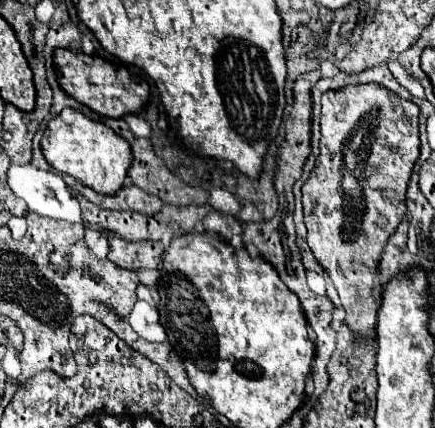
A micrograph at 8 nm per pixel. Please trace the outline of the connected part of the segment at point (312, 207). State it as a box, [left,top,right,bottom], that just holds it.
[303,83,419,337]

